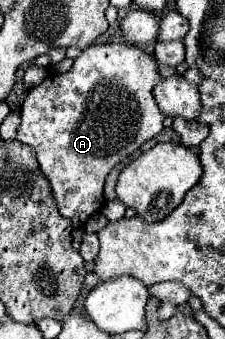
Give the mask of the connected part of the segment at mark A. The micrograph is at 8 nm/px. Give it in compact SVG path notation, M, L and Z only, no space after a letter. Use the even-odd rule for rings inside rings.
M124 42L92 44L80 52L74 66L64 74L46 76L38 86L30 88L20 108L20 126L16 140L34 148L40 170L52 186L58 210L72 220L74 228L86 224L86 220L104 206L104 180L108 172L120 164L126 156L140 150L140 146L162 132L164 114L154 100L154 86L162 80L156 60L142 48L128 46Z

